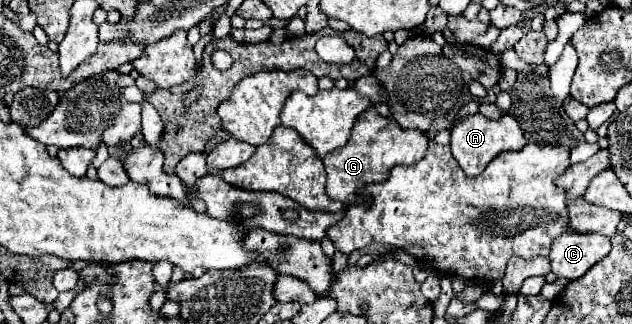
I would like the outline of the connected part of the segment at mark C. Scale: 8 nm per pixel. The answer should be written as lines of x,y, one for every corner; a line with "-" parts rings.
561,233
551,247
551,271
557,277
579,279
611,251
609,237
599,233

